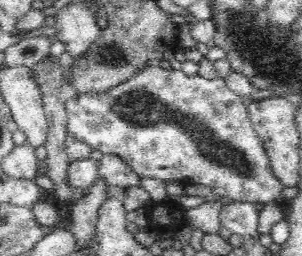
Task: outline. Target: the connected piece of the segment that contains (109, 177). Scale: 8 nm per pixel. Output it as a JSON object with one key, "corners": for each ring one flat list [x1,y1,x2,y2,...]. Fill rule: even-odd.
{"corners":[[113,155,103,156,98,161,98,164,98,176,106,189,109,187,125,189,141,184,142,178,139,175,135,175,133,170,129,169,129,166,123,160,113,157]]}

